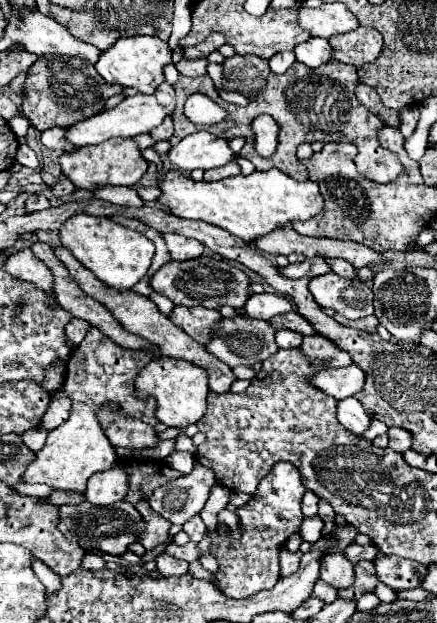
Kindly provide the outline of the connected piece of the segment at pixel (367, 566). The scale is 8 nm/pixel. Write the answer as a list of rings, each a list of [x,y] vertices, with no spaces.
[[[359,561],[355,563],[353,569],[355,569],[355,583],[349,589],[339,591],[339,597],[357,601],[363,593],[371,593],[379,583],[379,579],[375,577],[375,567],[371,565],[371,561]]]

